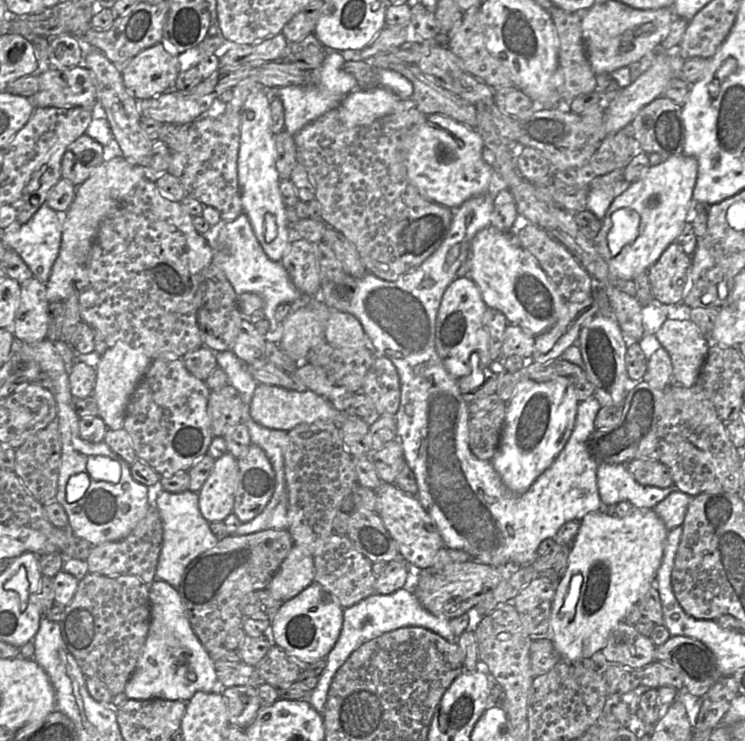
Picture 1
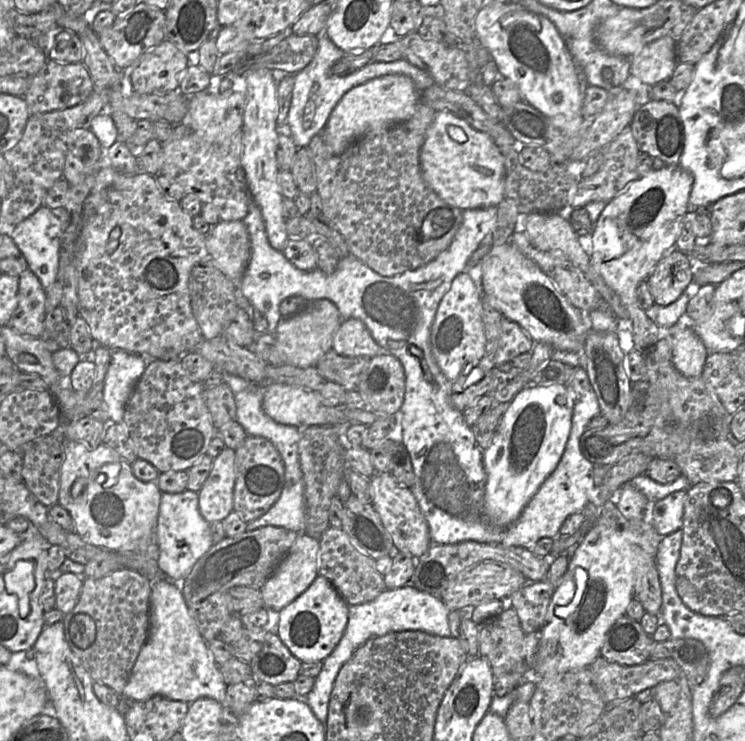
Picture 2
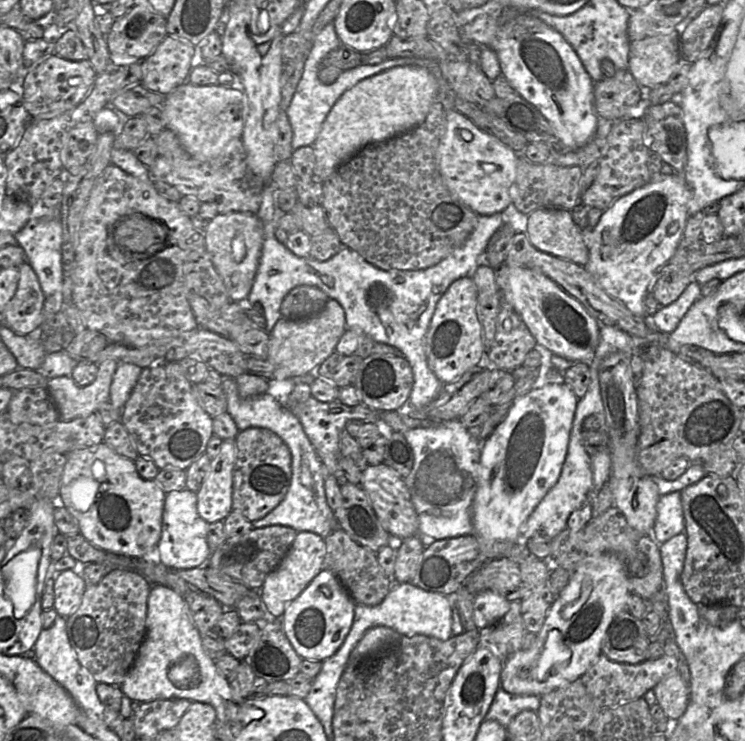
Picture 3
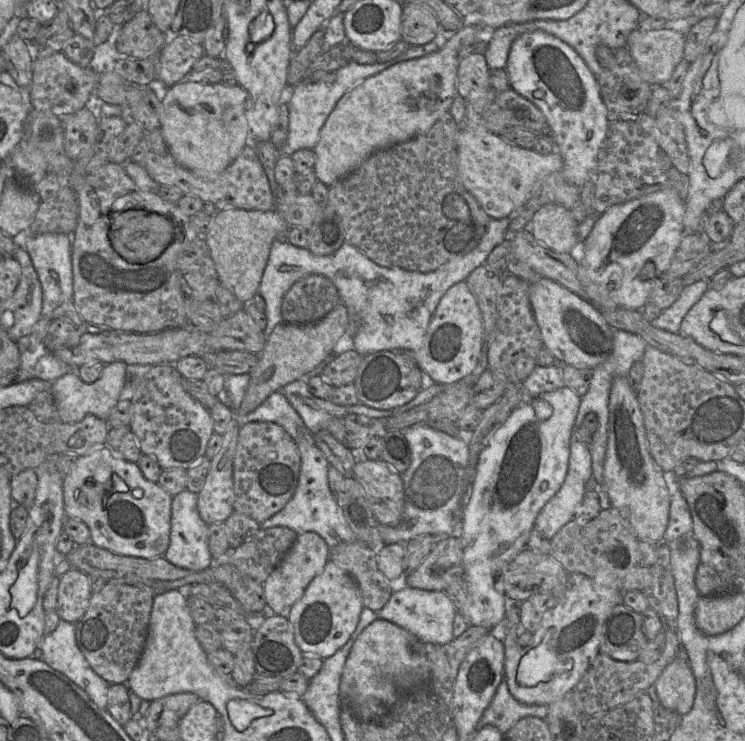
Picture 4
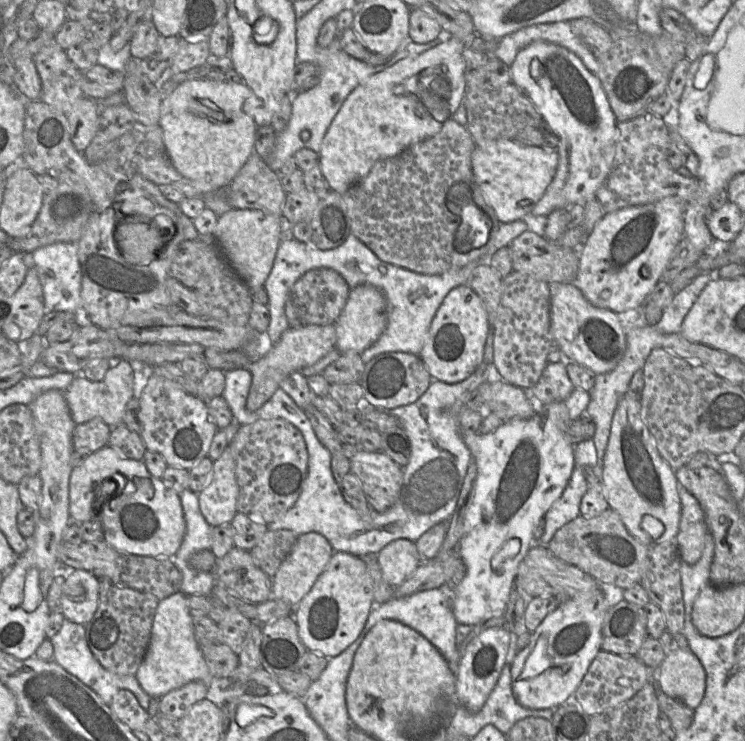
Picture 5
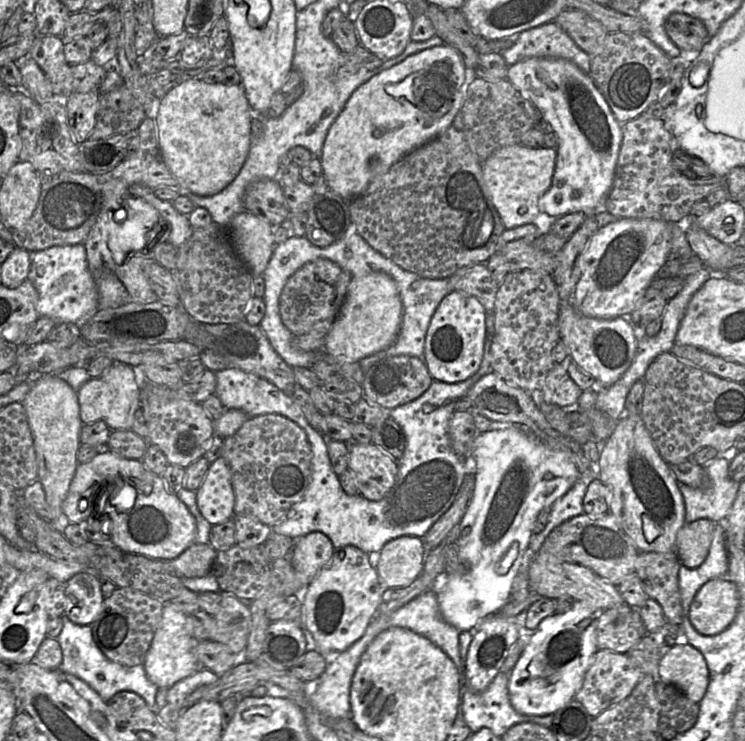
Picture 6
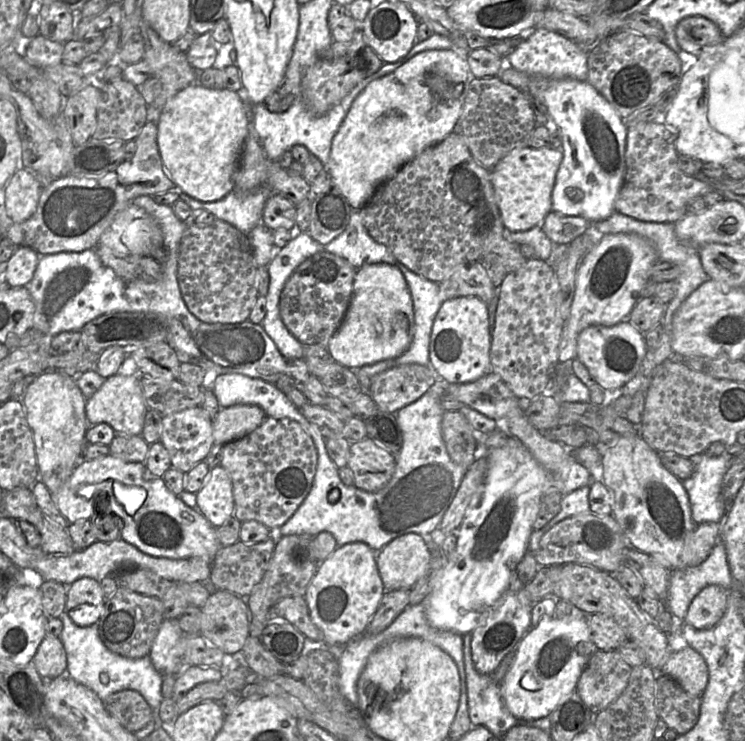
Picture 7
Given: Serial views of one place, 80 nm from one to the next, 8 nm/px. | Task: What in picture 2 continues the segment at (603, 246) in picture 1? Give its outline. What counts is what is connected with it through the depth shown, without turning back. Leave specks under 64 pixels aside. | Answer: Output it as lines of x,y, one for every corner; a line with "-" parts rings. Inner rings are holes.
666,165
659,170
653,169
642,178
633,181
625,191
609,201
593,228
591,264
625,306
630,318
634,348
640,352
653,350
655,344
663,338
663,329
648,318
645,311
640,308
636,290
642,281
647,280
661,258
668,251
676,248
675,242
681,232
683,218
689,211
688,202
693,183
692,174
679,165

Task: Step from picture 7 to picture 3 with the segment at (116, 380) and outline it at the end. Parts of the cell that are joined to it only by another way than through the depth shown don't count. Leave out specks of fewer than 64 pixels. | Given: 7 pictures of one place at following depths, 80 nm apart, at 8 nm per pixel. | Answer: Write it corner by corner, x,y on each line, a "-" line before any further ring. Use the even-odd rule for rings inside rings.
107,359
98,364
98,372
95,380
87,386
79,386
71,376
61,376
49,379
47,389
58,410
59,418
71,421
76,418
85,417
97,412
99,407
110,398
110,386
119,362

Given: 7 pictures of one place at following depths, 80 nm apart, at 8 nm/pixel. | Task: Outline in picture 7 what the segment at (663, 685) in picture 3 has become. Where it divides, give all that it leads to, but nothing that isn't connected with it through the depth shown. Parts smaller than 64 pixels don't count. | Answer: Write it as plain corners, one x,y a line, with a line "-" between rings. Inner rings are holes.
690,646
673,652
660,673
671,677
687,693
697,697
702,696
709,680
704,658

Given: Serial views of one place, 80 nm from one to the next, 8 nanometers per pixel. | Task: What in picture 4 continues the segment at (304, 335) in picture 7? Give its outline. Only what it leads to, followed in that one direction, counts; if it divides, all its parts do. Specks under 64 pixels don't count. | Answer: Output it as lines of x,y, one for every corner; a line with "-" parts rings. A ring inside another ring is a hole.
323,275
306,276
292,285
285,294
281,312
283,321
290,324
308,324
324,318
334,307
342,303
335,285

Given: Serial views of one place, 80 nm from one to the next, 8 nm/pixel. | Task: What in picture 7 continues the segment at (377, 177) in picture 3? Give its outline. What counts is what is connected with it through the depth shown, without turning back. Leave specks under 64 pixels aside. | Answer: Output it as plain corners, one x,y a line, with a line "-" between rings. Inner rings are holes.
452,132
442,141
430,146
421,154
404,164
393,178
382,184
376,190
369,202
359,210
362,223
368,234
376,242
386,246
399,262
421,277
439,283
447,279
457,267
471,262
480,261
490,249
503,239
503,230
505,227
495,201
490,170
491,169
486,169
474,160
464,137
461,134
455,134

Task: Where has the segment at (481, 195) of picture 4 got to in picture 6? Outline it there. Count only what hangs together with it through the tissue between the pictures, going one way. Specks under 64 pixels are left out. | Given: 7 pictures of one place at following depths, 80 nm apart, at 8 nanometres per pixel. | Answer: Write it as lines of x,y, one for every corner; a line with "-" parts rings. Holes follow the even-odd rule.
513,144
495,150
481,163
483,180
491,202
505,228
530,224
540,213
539,200
551,185
556,157
555,148

